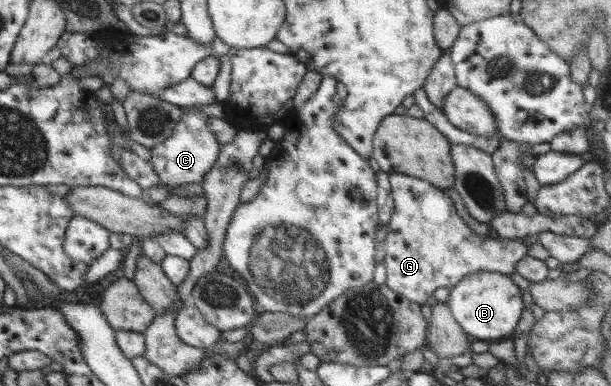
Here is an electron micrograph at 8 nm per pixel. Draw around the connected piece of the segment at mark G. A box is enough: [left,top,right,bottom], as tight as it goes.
[385,174,528,304]

